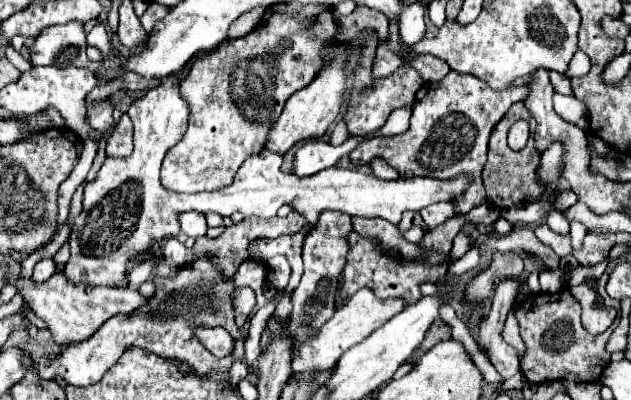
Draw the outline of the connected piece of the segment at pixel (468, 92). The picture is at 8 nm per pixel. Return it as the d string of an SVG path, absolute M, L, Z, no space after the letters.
M450 71L442 81L436 83L424 83L420 87L420 91L416 93L416 101L414 101L414 109L412 109L412 117L410 117L410 129L404 135L394 135L394 137L372 137L362 141L348 157L352 165L368 165L368 161L372 161L372 157L384 157L384 161L388 161L388 165L392 165L400 177L438 177L438 179L452 179L458 177L458 173L472 173L472 177L476 177L476 181L472 181L472 189L466 189L458 201L452 201L452 205L456 205L456 215L466 215L470 209L486 203L486 193L482 187L482 167L486 163L486 153L488 153L488 137L494 129L494 125L506 115L506 111L510 109L512 103L516 101L524 101L524 97L528 97L528 87L514 87L514 89L506 89L506 91L492 91L488 85L484 85L484 81L480 81L478 77L470 77L470 75L460 75L456 71Z

